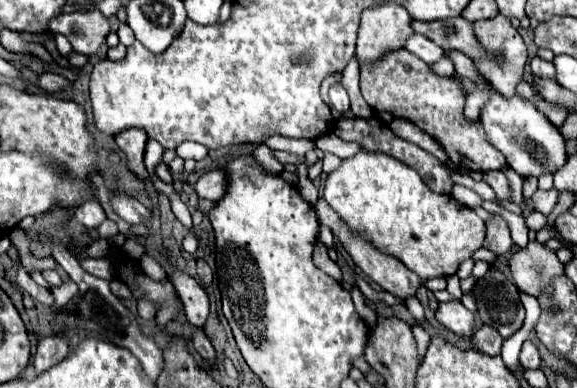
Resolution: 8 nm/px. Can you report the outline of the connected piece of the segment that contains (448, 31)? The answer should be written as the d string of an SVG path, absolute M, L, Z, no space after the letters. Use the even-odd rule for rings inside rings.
M455 16L455 18L447 18L447 20L435 20L435 22L427 22L427 24L413 20L411 28L417 34L423 34L431 42L439 44L445 52L457 50L457 52L463 52L465 56L473 58L473 60L485 60L489 56L489 52L475 38L473 22L465 20L463 16Z

